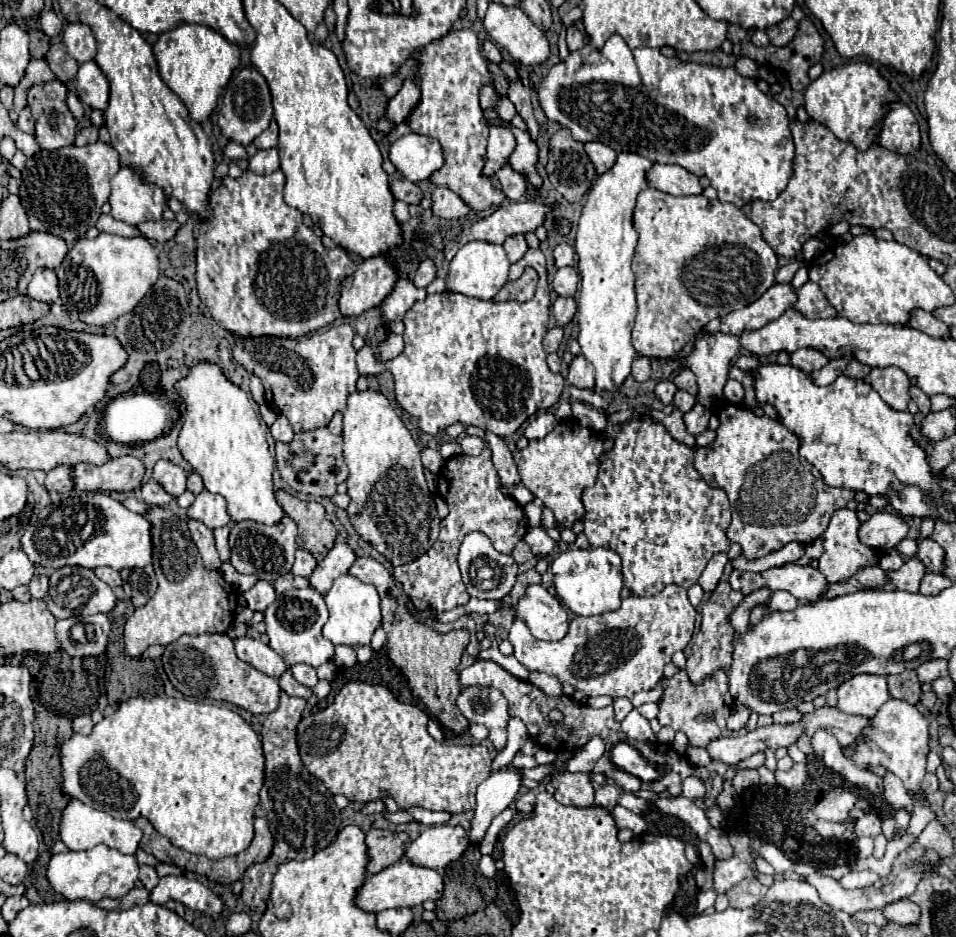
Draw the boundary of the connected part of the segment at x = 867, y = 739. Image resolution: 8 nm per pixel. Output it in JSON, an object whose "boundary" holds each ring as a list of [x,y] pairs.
{"boundary":[[[888,699],[880,711],[870,719],[870,725],[860,733],[856,743],[848,747],[850,759],[860,769],[870,769],[876,765],[886,767],[894,775],[898,775],[904,781],[904,787],[908,791],[918,793],[920,783],[926,773],[926,757],[930,753],[928,747],[928,721],[918,711],[918,707],[902,701],[902,699]]]}

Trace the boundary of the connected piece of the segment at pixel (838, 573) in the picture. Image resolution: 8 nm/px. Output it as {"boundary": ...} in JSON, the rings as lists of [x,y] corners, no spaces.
{"boundary":[[[838,509],[834,511],[824,535],[822,535],[822,545],[824,545],[824,553],[820,555],[820,573],[830,581],[830,583],[840,583],[850,579],[860,567],[866,565],[876,565],[878,563],[878,553],[870,547],[866,547],[864,543],[860,543],[858,539],[858,529],[860,529],[860,521],[856,517],[856,511],[850,509]]]}

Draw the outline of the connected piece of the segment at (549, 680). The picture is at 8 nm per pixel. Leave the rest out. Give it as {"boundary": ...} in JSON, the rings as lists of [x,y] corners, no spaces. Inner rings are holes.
{"boundary":[[[532,671],[530,677],[528,677],[528,681],[530,681],[532,685],[536,685],[538,689],[542,689],[542,691],[544,691],[546,695],[550,695],[550,697],[562,697],[562,695],[564,695],[564,693],[562,693],[562,683],[560,683],[556,677],[552,677],[552,675]]]}

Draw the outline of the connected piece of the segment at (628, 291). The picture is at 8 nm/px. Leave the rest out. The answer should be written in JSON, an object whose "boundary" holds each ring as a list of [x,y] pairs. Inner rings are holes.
{"boundary":[[[618,153],[614,167],[610,171],[602,173],[596,179],[594,187],[590,189],[590,193],[586,195],[582,217],[580,217],[578,231],[576,231],[574,249],[578,253],[578,271],[580,271],[580,277],[582,277],[580,295],[578,295],[578,325],[580,325],[578,343],[580,343],[582,355],[596,369],[596,385],[594,385],[596,393],[618,391],[618,387],[630,375],[630,365],[632,365],[634,357],[638,355],[636,349],[632,347],[632,341],[630,341],[632,323],[634,323],[634,317],[636,317],[634,275],[632,275],[630,263],[632,263],[632,255],[634,255],[634,249],[636,249],[636,241],[638,241],[638,233],[636,233],[634,223],[632,223],[632,213],[634,213],[634,205],[636,205],[636,201],[634,201],[636,195],[648,187],[646,171],[650,167],[652,167],[652,161],[648,161],[642,155]]]}

